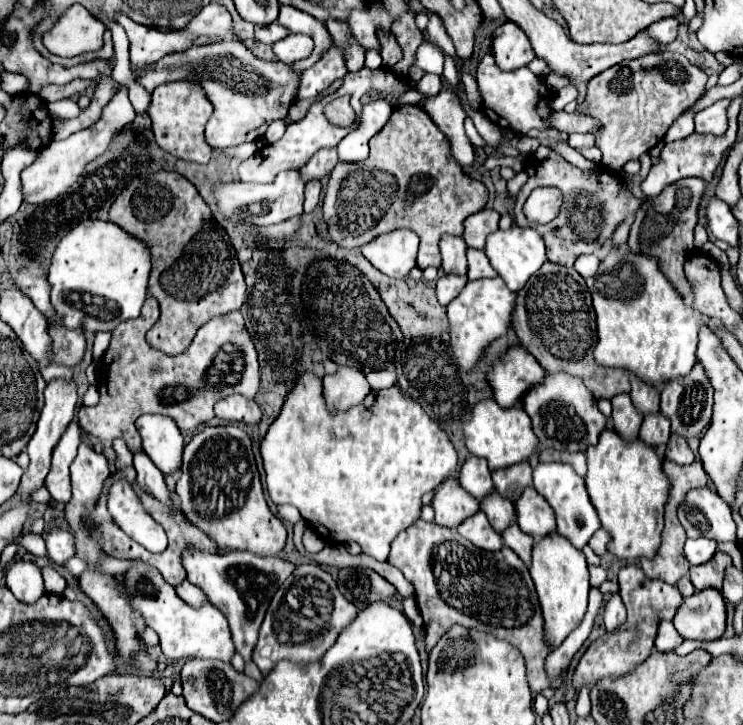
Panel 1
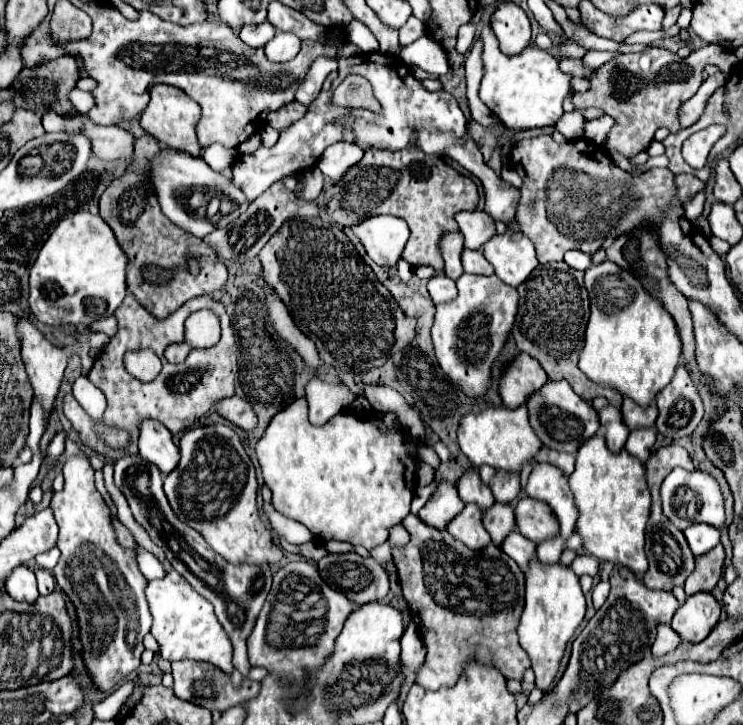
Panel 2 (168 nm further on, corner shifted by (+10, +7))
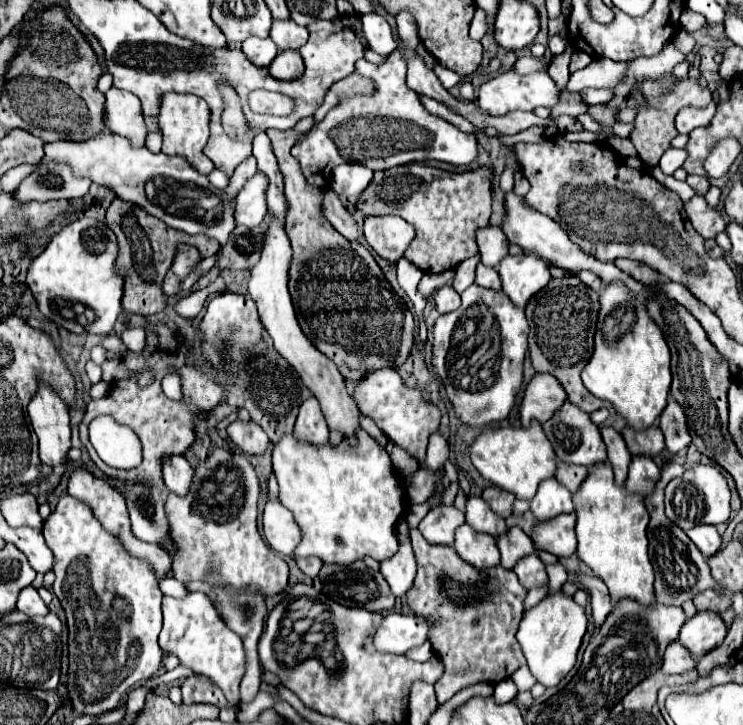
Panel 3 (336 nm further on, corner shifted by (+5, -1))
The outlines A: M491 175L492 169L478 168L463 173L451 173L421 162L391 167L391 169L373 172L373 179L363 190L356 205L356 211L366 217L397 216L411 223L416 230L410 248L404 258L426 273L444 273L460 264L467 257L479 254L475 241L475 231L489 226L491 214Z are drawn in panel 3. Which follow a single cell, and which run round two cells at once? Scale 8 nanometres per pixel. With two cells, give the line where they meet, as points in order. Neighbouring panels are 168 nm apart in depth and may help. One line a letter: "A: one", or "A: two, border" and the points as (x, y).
A: one

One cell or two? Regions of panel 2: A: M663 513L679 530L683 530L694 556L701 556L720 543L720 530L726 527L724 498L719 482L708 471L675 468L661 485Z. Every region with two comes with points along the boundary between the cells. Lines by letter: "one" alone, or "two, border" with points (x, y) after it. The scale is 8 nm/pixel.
A: two, border (683, 530), (690, 523), (708, 523), (719, 530)

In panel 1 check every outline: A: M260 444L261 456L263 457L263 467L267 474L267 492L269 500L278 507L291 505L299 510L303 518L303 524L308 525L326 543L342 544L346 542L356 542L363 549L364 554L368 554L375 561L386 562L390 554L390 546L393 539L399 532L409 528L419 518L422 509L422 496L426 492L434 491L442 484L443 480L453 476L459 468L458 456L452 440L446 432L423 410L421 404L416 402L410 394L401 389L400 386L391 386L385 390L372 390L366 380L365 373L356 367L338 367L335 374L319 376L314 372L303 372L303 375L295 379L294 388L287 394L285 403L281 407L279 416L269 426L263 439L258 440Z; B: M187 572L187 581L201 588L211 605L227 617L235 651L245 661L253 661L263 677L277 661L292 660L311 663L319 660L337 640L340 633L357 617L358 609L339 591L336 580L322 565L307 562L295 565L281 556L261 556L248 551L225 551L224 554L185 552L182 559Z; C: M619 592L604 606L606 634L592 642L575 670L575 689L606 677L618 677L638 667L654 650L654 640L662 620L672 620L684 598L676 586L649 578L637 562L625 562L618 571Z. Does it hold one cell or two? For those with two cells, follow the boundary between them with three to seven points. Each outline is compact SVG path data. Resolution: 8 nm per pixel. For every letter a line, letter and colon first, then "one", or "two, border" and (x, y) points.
A: two, border (322, 379), (322, 395), (326, 407), (332, 412), (345, 410), (360, 403), (371, 389)
B: two, border (298, 567), (279, 585), (270, 598), (257, 632), (256, 643), (251, 653), (252, 660)
C: two, border (618, 592), (625, 608), (625, 618), (614, 631), (607, 633)

